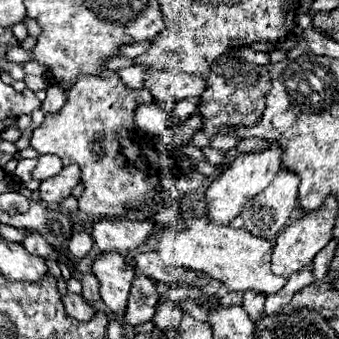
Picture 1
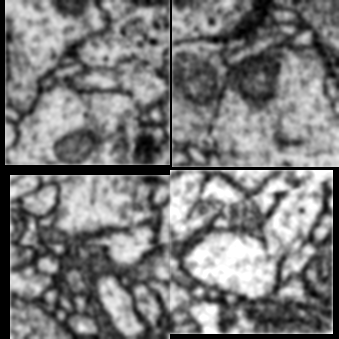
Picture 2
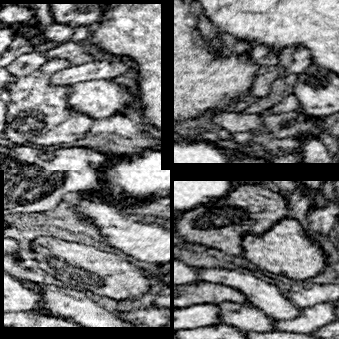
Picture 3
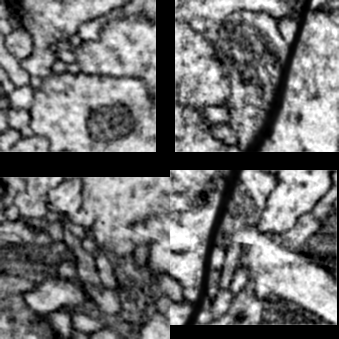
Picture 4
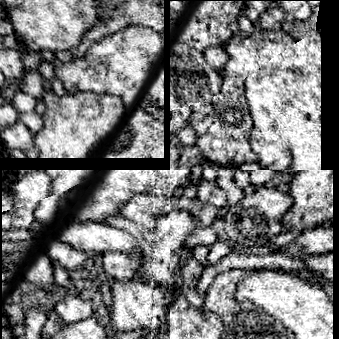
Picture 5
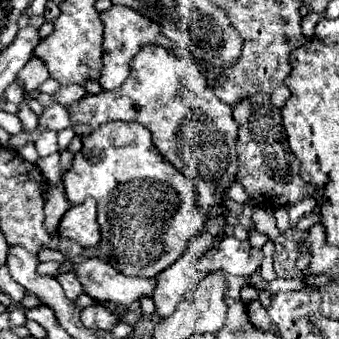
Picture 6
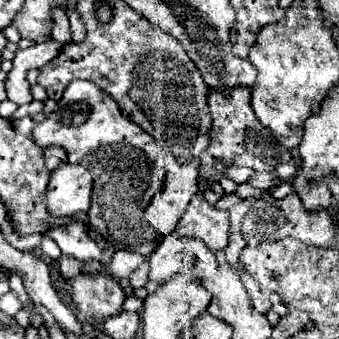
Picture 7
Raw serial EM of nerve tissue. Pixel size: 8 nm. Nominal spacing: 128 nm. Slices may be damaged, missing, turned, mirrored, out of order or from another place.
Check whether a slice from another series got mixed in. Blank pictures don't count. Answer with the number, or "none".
3

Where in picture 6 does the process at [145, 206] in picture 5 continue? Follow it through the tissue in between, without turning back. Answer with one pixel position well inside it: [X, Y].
[240, 259]

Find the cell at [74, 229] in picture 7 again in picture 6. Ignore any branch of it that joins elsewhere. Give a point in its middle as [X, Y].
[99, 280]

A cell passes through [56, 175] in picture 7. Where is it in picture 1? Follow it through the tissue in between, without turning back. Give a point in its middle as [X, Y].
[54, 191]

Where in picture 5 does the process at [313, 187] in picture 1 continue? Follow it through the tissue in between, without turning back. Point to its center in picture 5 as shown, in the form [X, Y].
[293, 96]

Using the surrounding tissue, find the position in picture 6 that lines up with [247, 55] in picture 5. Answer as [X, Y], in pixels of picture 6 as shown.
[312, 77]

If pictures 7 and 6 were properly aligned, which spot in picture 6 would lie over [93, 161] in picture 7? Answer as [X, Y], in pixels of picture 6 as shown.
[124, 204]

